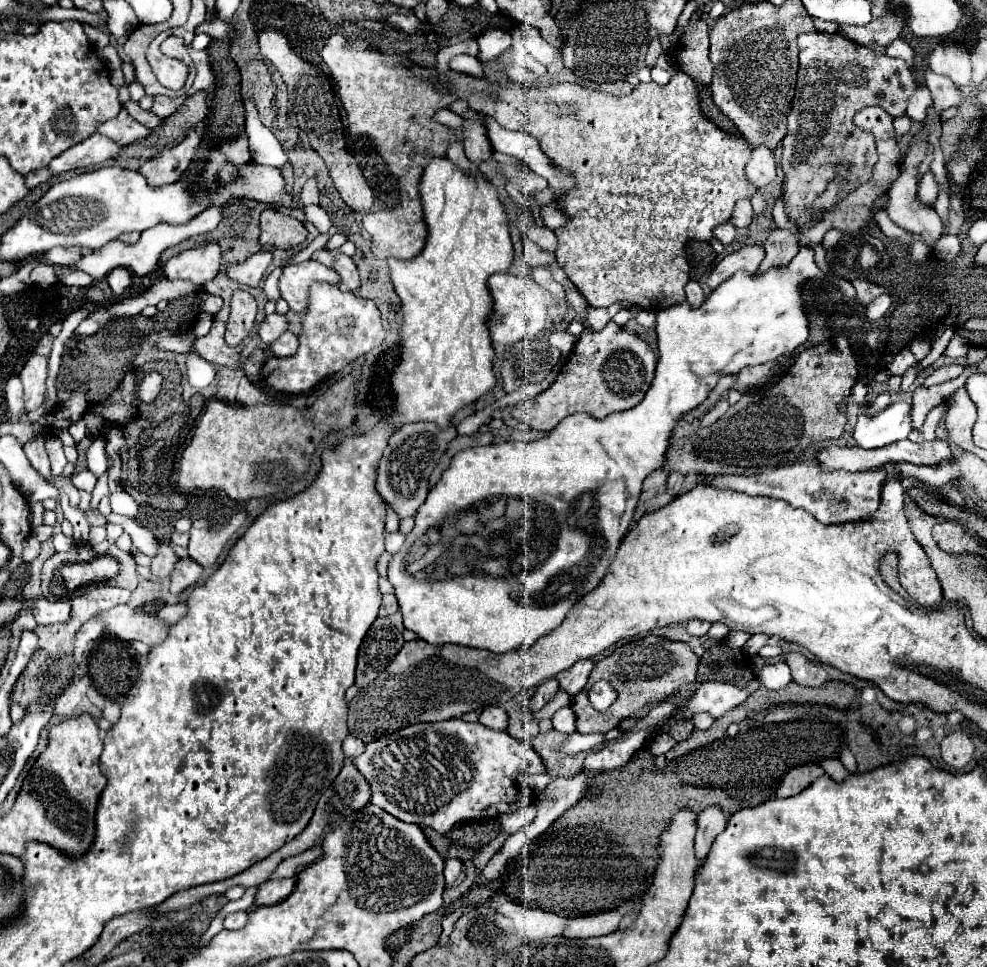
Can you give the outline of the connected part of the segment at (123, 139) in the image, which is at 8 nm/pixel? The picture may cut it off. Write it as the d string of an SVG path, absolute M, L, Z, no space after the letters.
M122 109L114 119L102 123L98 127L98 133L104 133L106 137L110 137L112 141L120 143L120 145L128 145L128 143L136 143L142 141L150 135L150 129L144 127L142 123L134 121L126 109Z

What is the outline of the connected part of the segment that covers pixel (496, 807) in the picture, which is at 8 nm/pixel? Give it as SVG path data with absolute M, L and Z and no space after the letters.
M462 719L418 723L400 729L390 737L380 737L366 745L366 751L354 759L354 765L372 787L372 805L384 809L404 823L426 825L440 835L448 833L460 821L498 817L526 807L524 803L534 799L534 793L522 793L514 783L516 777L548 773L544 761L530 743L516 739L506 731L492 731L480 723L466 723Z

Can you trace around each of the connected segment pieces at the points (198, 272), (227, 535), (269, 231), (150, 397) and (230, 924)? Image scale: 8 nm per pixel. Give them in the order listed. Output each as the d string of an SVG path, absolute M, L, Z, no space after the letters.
M208 243L172 257L164 265L164 275L168 279L186 279L196 285L204 285L220 271L220 259L220 247L216 243Z
M236 513L228 525L224 525L220 531L208 531L208 529L190 529L190 545L188 545L188 555L202 567L210 567L216 563L224 547L236 537L238 529L246 521L246 513Z
M266 209L260 217L261 245L274 245L276 249L298 247L306 239L308 231L302 221L282 215L280 211Z
M156 371L143 372L138 383L138 401L152 403L161 391L161 375Z
M238 911L238 913L230 913L224 919L224 929L242 929L248 921L248 913L246 911Z

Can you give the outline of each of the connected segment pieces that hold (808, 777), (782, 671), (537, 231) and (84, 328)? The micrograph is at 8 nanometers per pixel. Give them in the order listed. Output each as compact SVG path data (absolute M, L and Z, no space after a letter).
M802 765L802 767L796 767L796 769L790 769L778 791L776 791L776 797L792 797L792 795L798 795L800 791L804 791L806 787L810 787L820 775L824 775L824 769L820 765Z
M778 661L778 663L772 663L772 665L766 665L762 671L760 671L760 681L766 689L782 689L786 687L790 681L792 681L792 675L790 675L790 667L784 663L784 661Z
M530 225L530 229L526 231L544 251L556 251L556 243L558 243L558 239L556 239L556 235L554 235L554 231L550 231L550 229L546 229L546 227L536 227L536 225Z
M87 318L77 327L75 335L92 336L98 332L99 325L92 319Z

